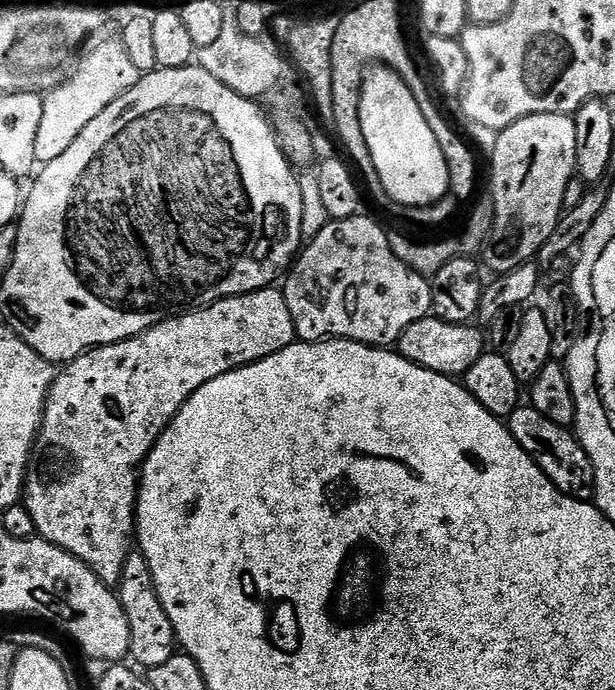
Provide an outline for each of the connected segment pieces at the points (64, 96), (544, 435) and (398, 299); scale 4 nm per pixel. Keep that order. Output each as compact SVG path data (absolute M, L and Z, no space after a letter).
M112 38L97 48L90 48L75 61L74 67L66 78L61 79L60 85L44 96L42 123L38 125L38 138L34 142L37 165L49 164L54 162L54 158L66 154L78 134L82 134L82 130L86 130L86 126L90 126L90 122L94 122L94 118L98 118L98 114L110 106L110 102L126 94L126 90L140 81L142 73L138 66L134 66L134 62L130 62L119 39Z
M521 406L514 410L506 418L510 434L526 450L526 454L550 478L550 482L562 494L572 496L575 500L591 501L596 495L596 479L594 478L594 466L582 450L580 441L576 439L575 431L558 426L558 422L550 422L550 418L538 414L530 406Z
M364 215L329 220L318 235L301 247L289 267L282 291L301 341L335 338L388 348L411 324L431 313L429 277L410 270L406 262L399 260L390 250L388 232Z

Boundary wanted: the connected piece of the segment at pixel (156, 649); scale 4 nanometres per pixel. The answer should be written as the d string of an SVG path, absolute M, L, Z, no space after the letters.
M139 550L131 552L126 558L126 566L122 566L118 595L122 602L122 610L126 610L126 622L130 622L128 656L136 659L144 670L162 666L162 662L170 662L178 648L174 626L170 626L170 618L166 618L166 610L162 610L162 602L158 598L158 590L150 574L150 566Z

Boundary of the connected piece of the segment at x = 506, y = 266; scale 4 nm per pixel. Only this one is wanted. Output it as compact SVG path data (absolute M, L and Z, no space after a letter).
M534 114L514 122L499 133L492 148L492 233L484 245L482 264L492 274L509 272L518 266L535 261L554 226L558 226L565 209L566 186L577 175L576 151L578 142L574 139L574 119L562 114Z

